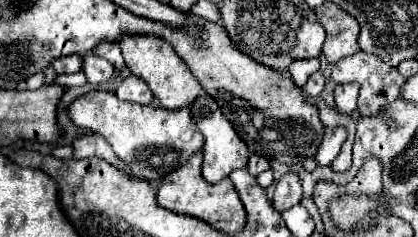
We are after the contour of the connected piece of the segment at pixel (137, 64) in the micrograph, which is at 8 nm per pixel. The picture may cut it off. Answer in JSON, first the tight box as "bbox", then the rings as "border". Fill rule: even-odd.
{"bbox":[119,34,201,110],"border":[[[123,34],[119,46],[121,46],[127,68],[135,76],[139,76],[147,82],[149,90],[153,92],[155,98],[159,98],[163,108],[179,110],[179,108],[189,106],[199,96],[201,84],[191,74],[187,64],[177,56],[177,52],[171,48],[171,44],[165,42],[163,38],[153,36],[153,34]]]}

